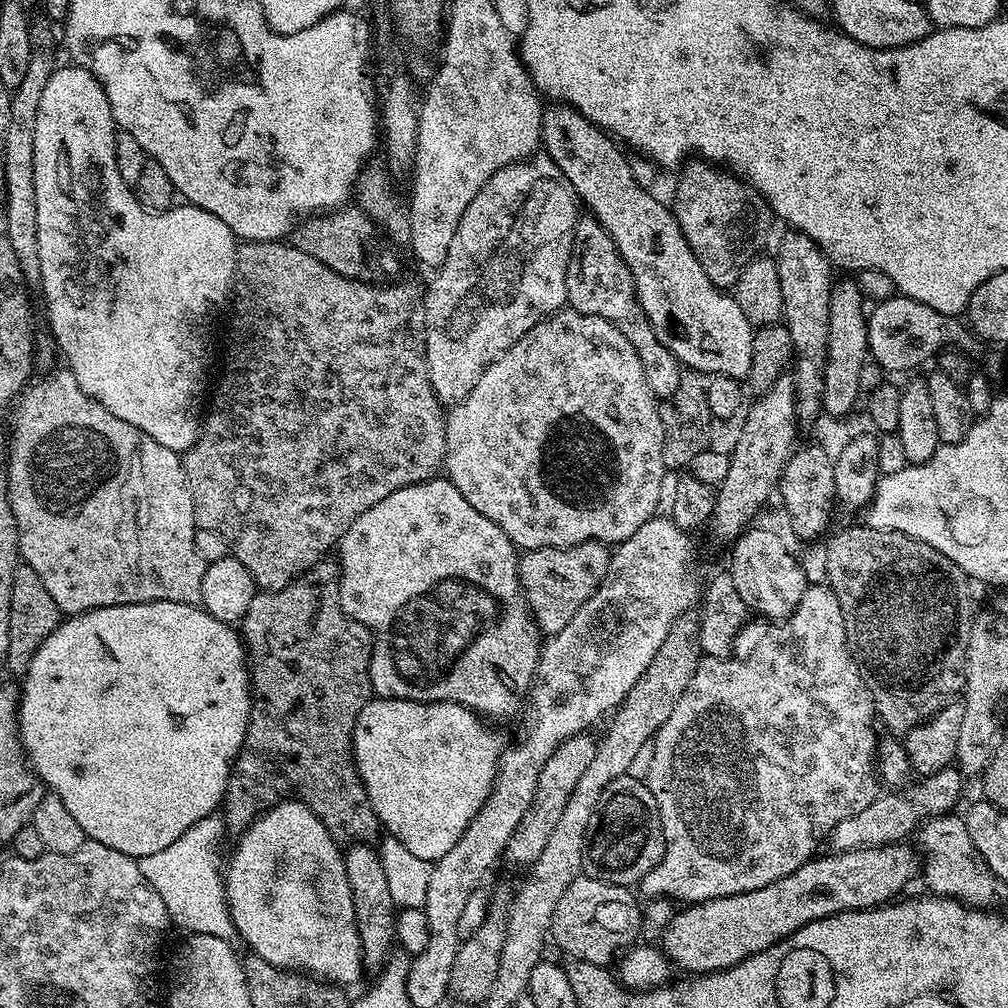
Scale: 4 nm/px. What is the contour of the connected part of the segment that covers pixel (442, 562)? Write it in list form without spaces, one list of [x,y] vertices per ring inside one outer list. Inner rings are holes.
[[[447,478],[423,480],[417,484],[406,486],[402,490],[394,490],[394,494],[390,494],[390,498],[382,498],[382,502],[374,502],[374,506],[370,506],[370,510],[366,510],[366,514],[359,516],[354,523],[345,530],[344,536],[338,545],[338,553],[339,552],[338,579],[340,582],[340,605],[342,606],[342,610],[350,618],[354,618],[359,624],[366,626],[372,631],[372,669],[370,670],[370,682],[372,683],[373,693],[375,693],[377,697],[385,700],[417,700],[418,702],[426,702],[427,704],[433,704],[434,702],[454,702],[455,704],[461,704],[463,708],[468,708],[481,717],[487,718],[489,721],[504,720],[507,716],[515,714],[516,707],[522,704],[522,701],[529,695],[532,687],[532,678],[536,675],[536,663],[540,660],[542,636],[534,627],[534,621],[524,599],[524,593],[520,591],[520,571],[518,569],[518,549],[516,545],[512,543],[512,539],[508,537],[497,524],[490,522],[490,518],[478,514],[478,510],[474,510],[474,506],[470,506],[470,502],[466,502],[466,498],[462,498],[462,494],[452,485],[451,480]]]

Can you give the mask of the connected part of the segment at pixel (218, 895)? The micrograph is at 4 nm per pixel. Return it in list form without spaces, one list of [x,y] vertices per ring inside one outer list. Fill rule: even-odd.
[[[213,814],[194,822],[178,842],[170,842],[166,850],[158,850],[158,854],[139,857],[138,863],[146,882],[157,886],[164,884],[192,884],[192,912],[196,915],[196,932],[226,930],[232,928],[232,920],[224,898],[224,886],[221,877],[216,876],[216,847],[226,833],[223,815]]]

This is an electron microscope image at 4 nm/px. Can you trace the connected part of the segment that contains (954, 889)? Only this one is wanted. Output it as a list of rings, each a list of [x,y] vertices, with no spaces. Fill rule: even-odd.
[[[945,814],[925,819],[919,825],[920,834],[919,851],[922,853],[922,880],[928,883],[927,891],[937,896],[947,896],[949,900],[959,900],[960,903],[968,905],[970,908],[981,910],[992,906],[996,900],[996,888],[998,881],[986,866],[986,862],[978,854],[974,842],[970,842],[970,834],[966,834],[963,815]]]

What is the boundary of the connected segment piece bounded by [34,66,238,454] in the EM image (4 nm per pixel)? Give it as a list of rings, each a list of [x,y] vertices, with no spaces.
[[[84,66],[72,68],[57,67],[56,72],[46,82],[42,99],[38,101],[38,122],[34,122],[34,198],[38,198],[38,258],[40,259],[39,287],[44,287],[44,300],[48,303],[48,324],[50,335],[56,342],[63,363],[78,378],[78,386],[90,398],[94,398],[114,418],[138,426],[142,434],[150,434],[154,442],[162,442],[177,454],[183,454],[194,446],[200,437],[202,408],[200,399],[204,396],[204,383],[208,380],[208,327],[212,324],[211,312],[220,303],[229,299],[236,279],[236,249],[238,238],[222,222],[214,218],[205,208],[197,208],[187,202],[167,208],[164,212],[149,212],[136,201],[135,191],[122,182],[116,161],[116,119],[112,117],[106,90],[98,82],[93,72]]]

